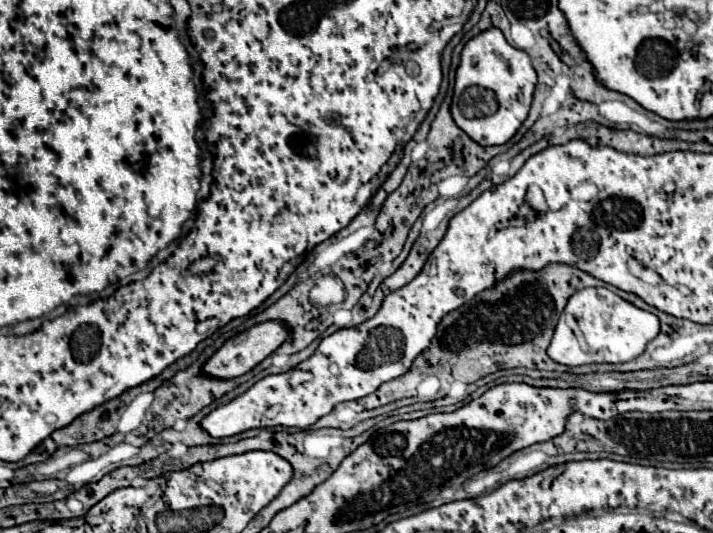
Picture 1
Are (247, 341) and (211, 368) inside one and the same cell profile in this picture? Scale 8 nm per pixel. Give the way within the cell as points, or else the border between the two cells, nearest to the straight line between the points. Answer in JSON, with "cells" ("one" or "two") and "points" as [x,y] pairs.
{"cells":"one","points":[[212,364]]}

